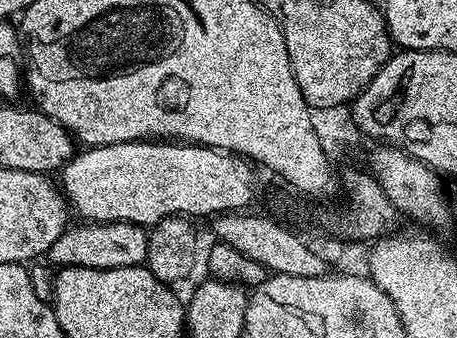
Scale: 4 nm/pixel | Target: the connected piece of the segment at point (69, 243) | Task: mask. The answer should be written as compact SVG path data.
M101 221L98 223L75 223L53 243L49 254L52 266L89 267L90 269L116 269L143 265L147 259L148 230L141 225L124 221Z

